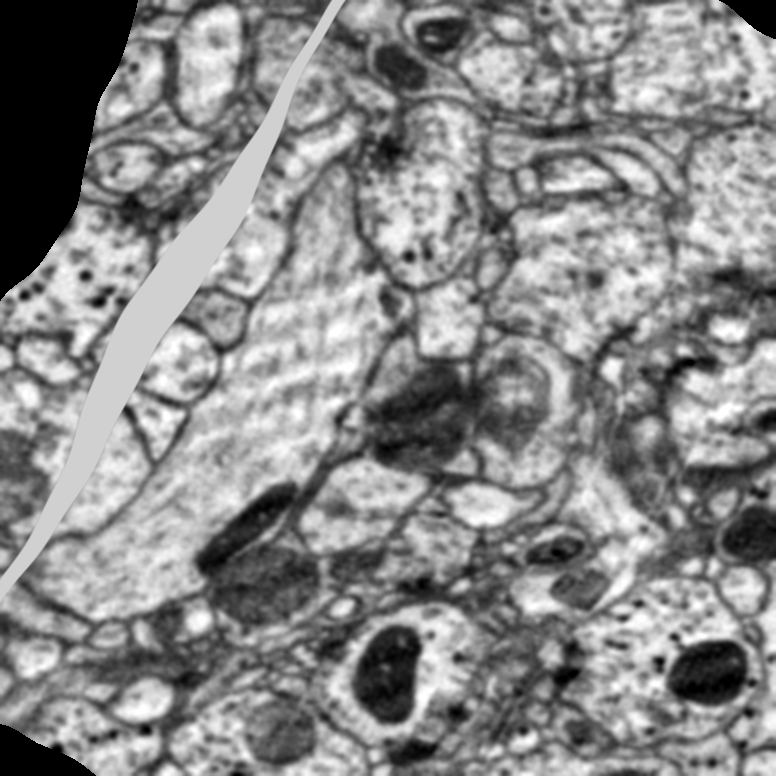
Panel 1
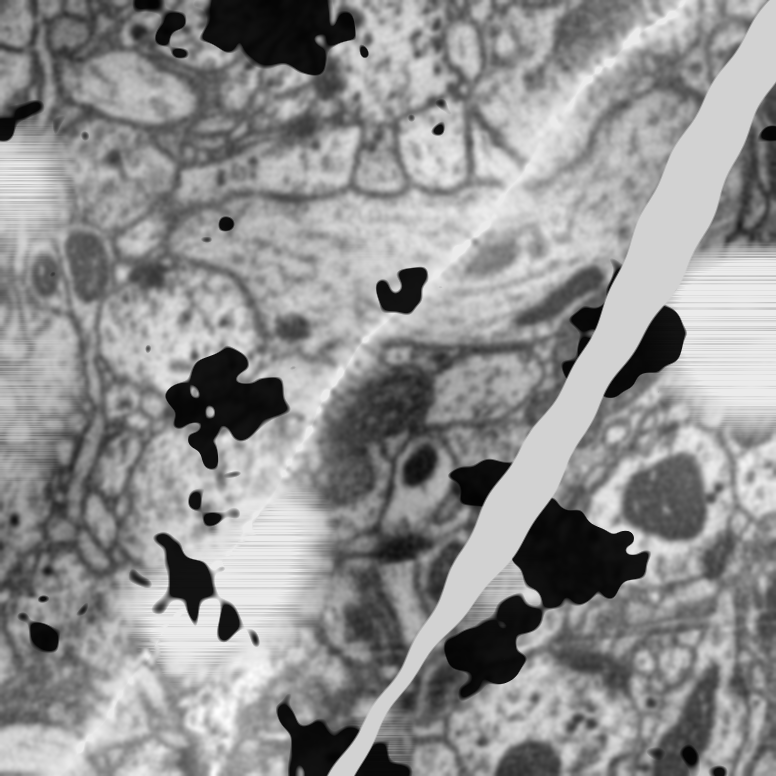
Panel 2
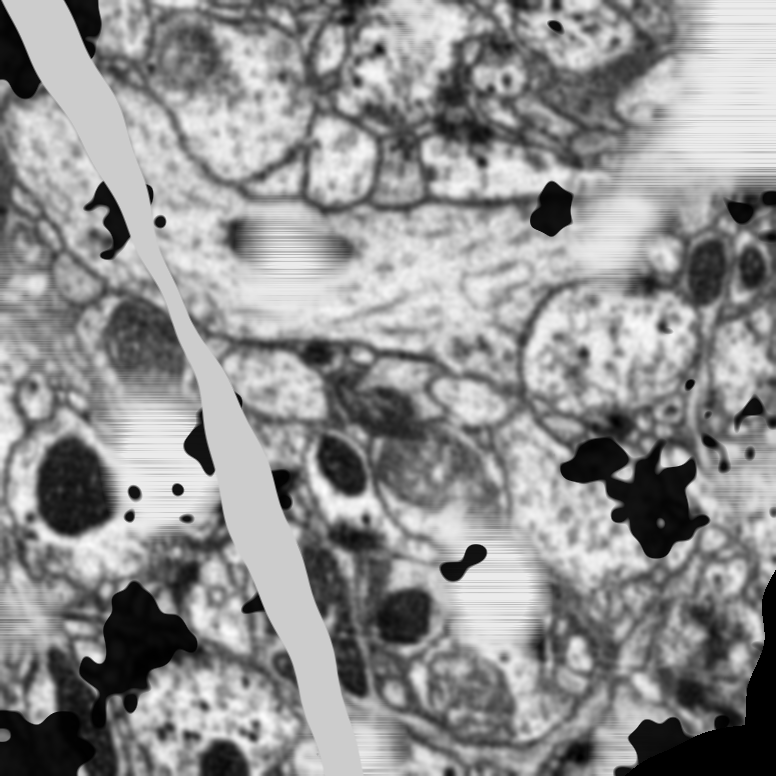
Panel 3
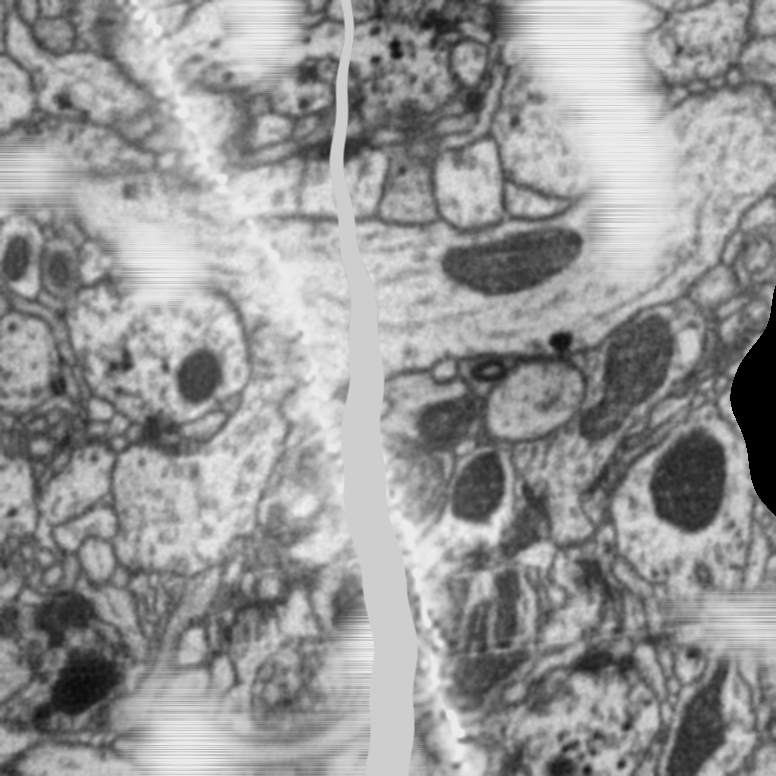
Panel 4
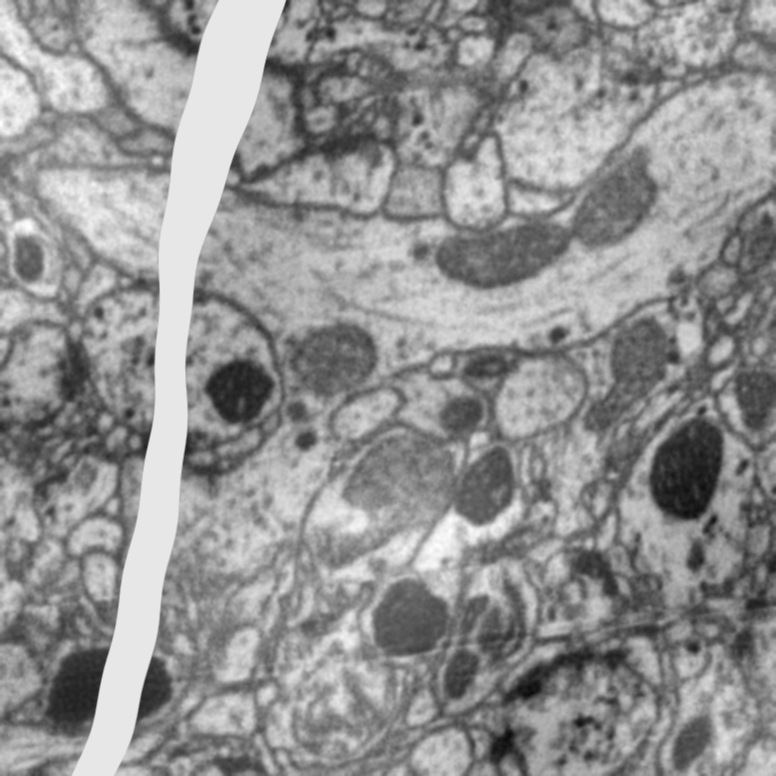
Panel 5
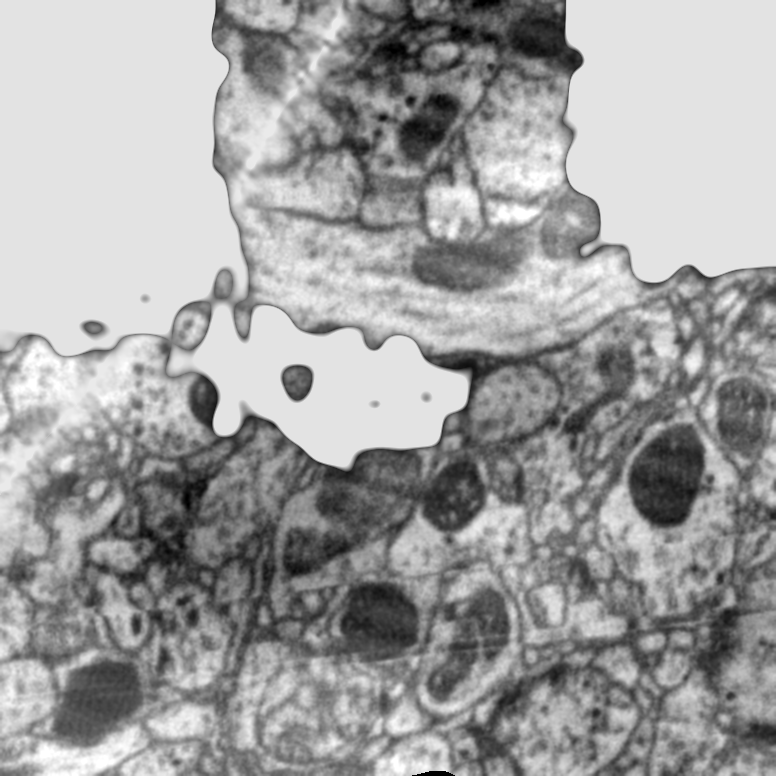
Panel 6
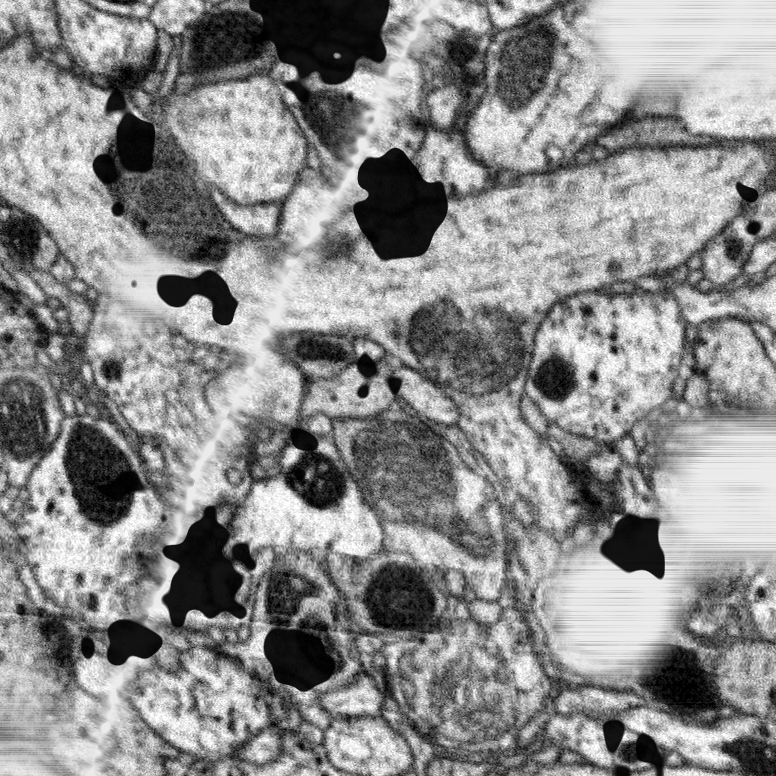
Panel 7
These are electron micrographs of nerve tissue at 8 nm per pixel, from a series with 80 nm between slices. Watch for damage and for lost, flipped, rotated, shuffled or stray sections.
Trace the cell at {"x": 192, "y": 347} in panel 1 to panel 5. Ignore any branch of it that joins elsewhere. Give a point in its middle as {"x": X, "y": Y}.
{"x": 472, "y": 195}

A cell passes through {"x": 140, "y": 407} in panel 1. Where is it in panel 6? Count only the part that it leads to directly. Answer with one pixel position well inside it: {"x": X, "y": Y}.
{"x": 503, "y": 213}

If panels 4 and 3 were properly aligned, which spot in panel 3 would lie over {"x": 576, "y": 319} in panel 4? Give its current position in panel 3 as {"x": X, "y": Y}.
{"x": 226, "y": 306}

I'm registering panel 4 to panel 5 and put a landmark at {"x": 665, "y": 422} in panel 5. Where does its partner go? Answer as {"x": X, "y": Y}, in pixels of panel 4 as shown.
{"x": 666, "y": 430}

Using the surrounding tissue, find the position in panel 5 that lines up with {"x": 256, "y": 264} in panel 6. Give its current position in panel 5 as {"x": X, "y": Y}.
{"x": 282, "y": 258}

